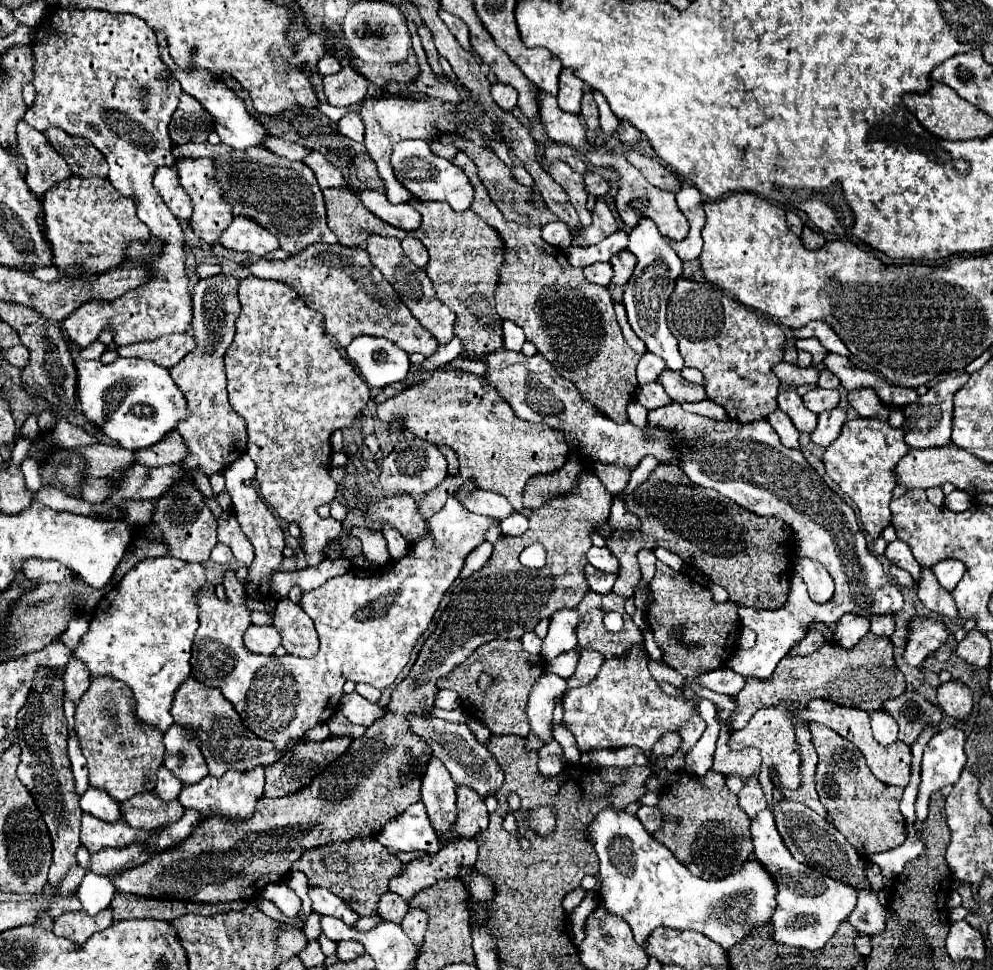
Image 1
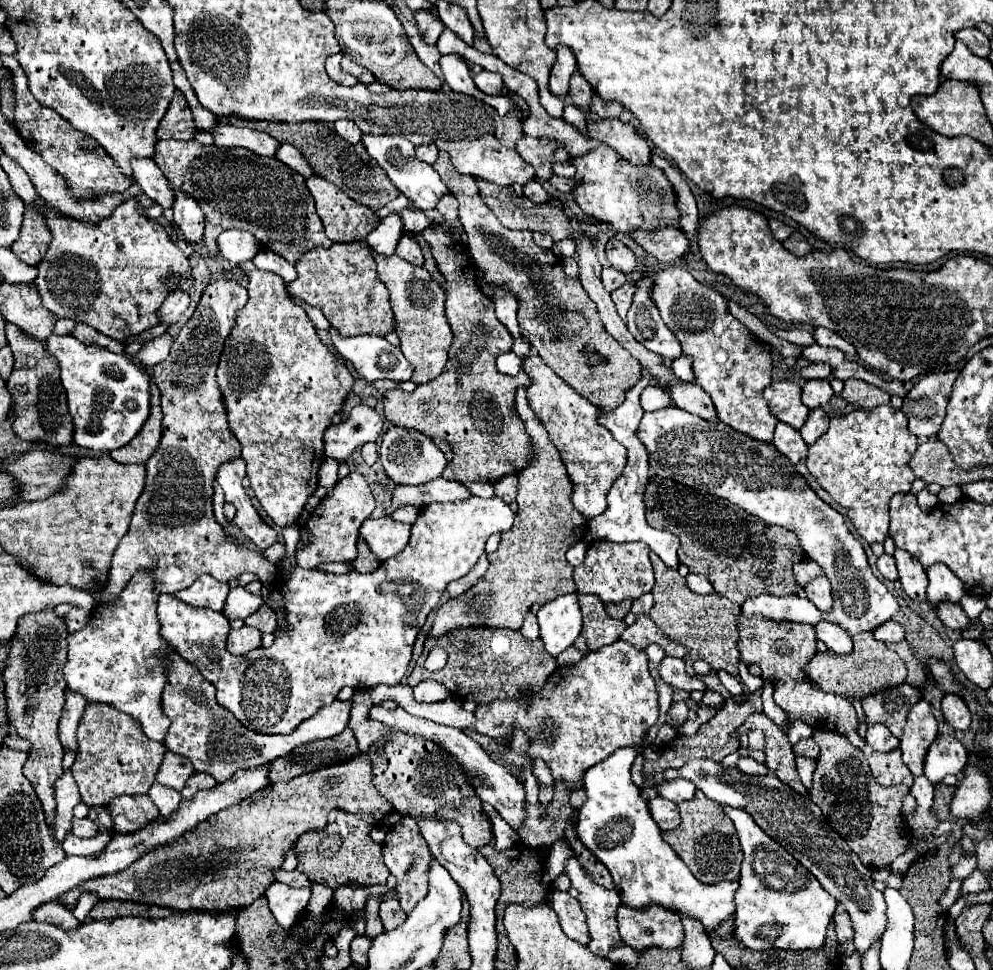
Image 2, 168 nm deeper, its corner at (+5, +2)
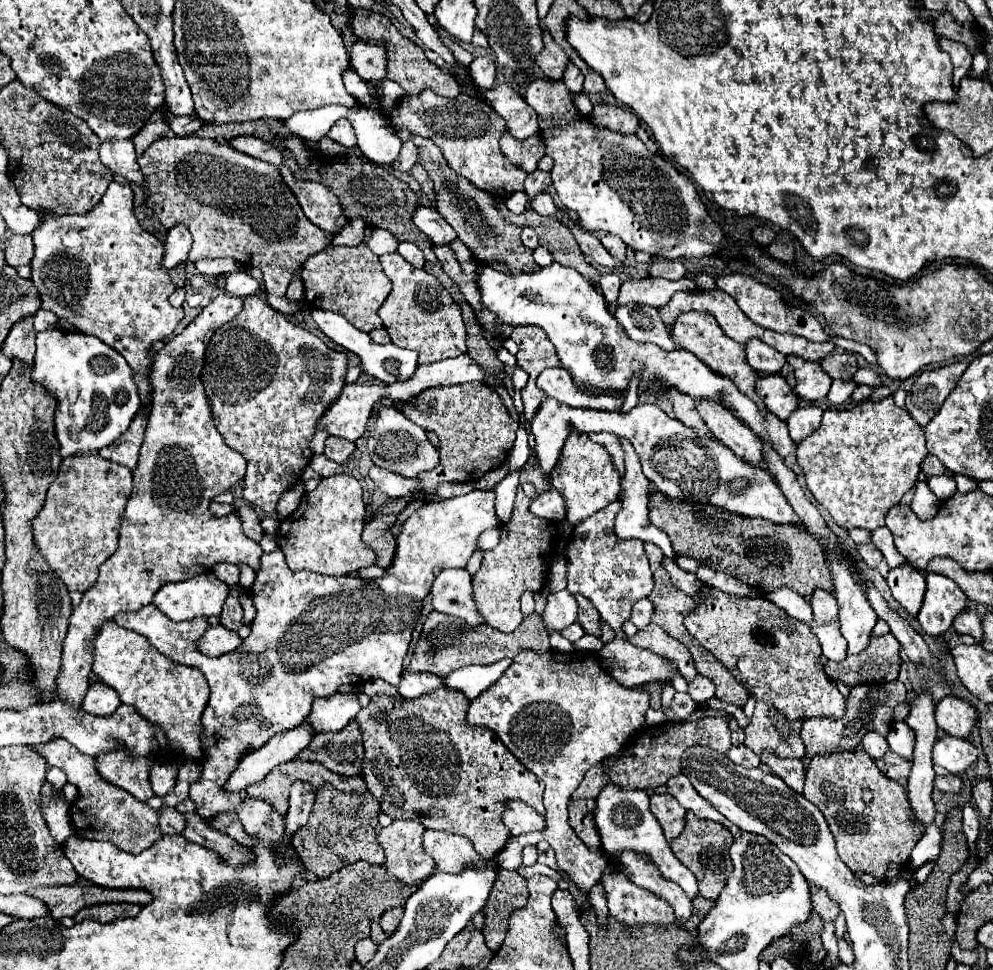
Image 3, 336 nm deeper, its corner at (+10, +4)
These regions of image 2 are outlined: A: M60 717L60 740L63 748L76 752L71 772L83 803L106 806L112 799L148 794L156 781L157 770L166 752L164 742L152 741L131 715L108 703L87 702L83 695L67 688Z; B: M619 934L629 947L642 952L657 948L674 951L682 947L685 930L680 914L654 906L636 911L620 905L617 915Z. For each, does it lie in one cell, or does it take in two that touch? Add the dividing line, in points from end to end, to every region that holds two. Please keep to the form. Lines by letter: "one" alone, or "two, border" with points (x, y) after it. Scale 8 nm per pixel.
A: two, border (87, 702), (77, 723), (75, 734), (76, 751)
B: one

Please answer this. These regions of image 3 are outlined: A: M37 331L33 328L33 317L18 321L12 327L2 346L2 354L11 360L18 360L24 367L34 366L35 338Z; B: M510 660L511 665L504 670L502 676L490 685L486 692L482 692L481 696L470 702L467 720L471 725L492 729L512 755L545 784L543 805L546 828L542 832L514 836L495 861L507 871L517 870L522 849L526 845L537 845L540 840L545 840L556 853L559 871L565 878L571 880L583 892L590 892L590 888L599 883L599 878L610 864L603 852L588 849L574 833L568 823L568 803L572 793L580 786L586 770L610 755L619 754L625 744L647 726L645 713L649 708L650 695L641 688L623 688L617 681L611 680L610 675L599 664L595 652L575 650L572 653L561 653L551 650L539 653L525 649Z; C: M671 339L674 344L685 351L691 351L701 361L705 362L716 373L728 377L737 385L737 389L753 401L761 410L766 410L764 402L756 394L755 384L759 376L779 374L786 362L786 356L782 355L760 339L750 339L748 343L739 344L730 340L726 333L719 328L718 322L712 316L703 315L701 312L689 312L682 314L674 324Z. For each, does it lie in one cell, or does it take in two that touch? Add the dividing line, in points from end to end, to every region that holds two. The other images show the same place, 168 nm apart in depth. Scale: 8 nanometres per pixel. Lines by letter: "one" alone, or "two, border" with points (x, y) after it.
A: one
B: one
C: two, border (744, 344), (745, 361), (759, 375)

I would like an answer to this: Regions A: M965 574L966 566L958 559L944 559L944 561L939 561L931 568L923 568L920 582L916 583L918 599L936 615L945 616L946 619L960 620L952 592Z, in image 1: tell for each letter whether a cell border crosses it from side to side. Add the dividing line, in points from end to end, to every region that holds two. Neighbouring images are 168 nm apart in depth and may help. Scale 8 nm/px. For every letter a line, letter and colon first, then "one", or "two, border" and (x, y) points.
A: two, border (931, 568), (937, 581), (951, 593)

